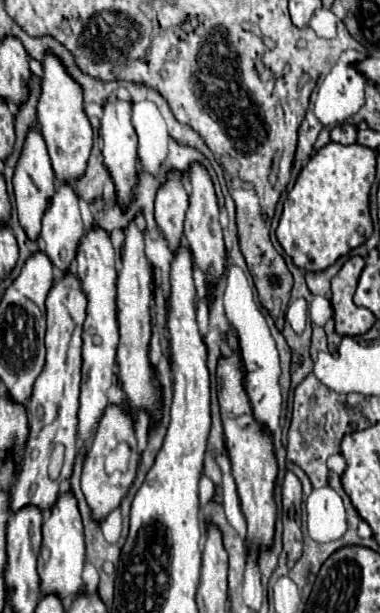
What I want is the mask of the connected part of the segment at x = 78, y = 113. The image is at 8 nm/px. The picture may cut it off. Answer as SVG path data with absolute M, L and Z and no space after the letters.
M47 54L43 60L43 72L45 74L41 82L41 98L37 104L37 122L39 122L41 136L47 144L51 162L53 162L57 182L69 184L71 180L81 178L87 168L87 160L89 160L91 144L93 144L93 130L83 110L83 90L65 72L63 64L55 56Z

